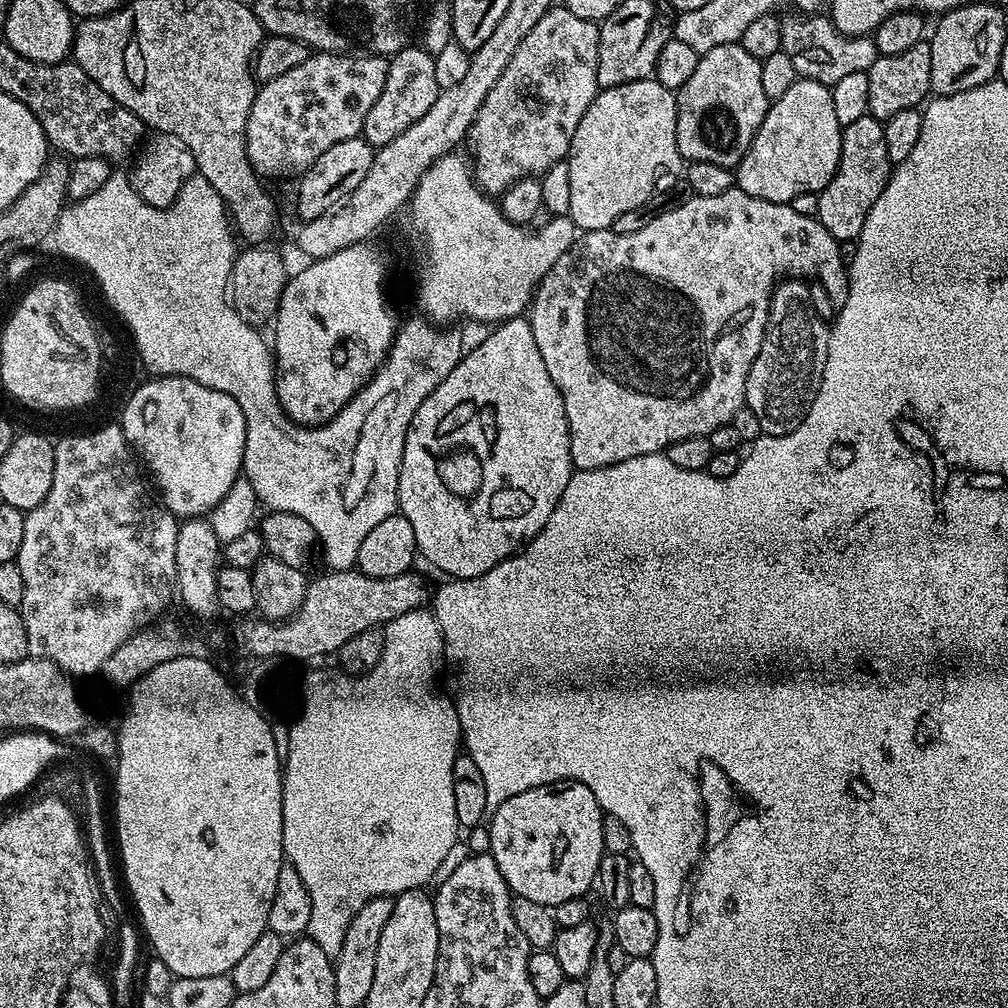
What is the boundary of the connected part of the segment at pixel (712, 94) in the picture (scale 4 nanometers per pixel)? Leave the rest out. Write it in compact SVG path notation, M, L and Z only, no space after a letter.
M740 43L716 46L703 53L686 86L676 92L676 141L680 157L686 162L714 162L714 166L735 169L742 162L746 150L750 150L754 134L758 134L769 107L766 90L762 90L760 60L748 54Z

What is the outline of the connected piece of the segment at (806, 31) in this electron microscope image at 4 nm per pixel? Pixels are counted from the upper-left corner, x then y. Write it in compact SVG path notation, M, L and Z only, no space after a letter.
M792 14L781 26L782 51L790 54L797 77L816 80L829 86L837 84L845 74L867 72L878 55L876 41L871 35L843 36L835 23L824 14L808 14L801 18Z

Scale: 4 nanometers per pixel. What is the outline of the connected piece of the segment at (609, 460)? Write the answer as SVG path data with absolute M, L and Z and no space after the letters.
M739 186L726 190L726 194L693 196L691 200L678 206L678 210L670 210L670 214L654 218L650 226L642 226L642 230L634 234L619 236L611 228L584 232L575 244L569 245L566 254L562 254L562 258L558 258L558 262L554 262L554 266L542 277L530 305L534 342L538 342L542 362L546 362L546 370L550 378L554 378L554 386L558 386L562 402L566 406L573 465L580 470L607 468L610 464L626 462L632 456L649 456L652 452L663 453L674 442L682 442L682 438L709 437L711 432L718 430L719 427L731 425L734 414L738 414L738 410L745 407L746 378L750 374L754 358L758 358L758 350L762 350L764 331L768 325L768 311L778 281L787 276L817 276L825 294L828 295L829 302L833 304L833 309L839 310L846 306L846 298L850 294L849 265L846 263L846 256L840 253L840 248L841 241L832 237L820 225L819 220L798 214L791 204L766 202L762 198L754 198Z

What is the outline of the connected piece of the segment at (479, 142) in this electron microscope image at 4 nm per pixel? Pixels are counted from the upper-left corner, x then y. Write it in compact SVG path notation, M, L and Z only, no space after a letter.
M554 6L540 19L538 26L522 38L522 46L514 50L506 70L502 70L502 78L494 82L468 129L466 144L472 147L470 164L481 192L492 198L499 197L517 180L539 178L550 170L550 166L567 157L582 114L586 114L590 102L594 102L596 93L601 91L598 86L599 37L597 21L580 18L563 6Z

